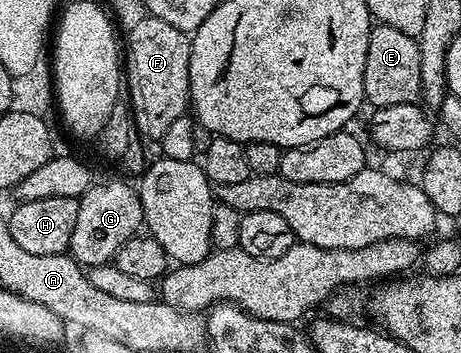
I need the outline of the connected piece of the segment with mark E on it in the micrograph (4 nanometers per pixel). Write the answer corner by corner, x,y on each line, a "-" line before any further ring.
386,23
374,26
367,41
367,65
363,73
365,97
370,108
417,103
421,94
419,42
414,36
399,33

